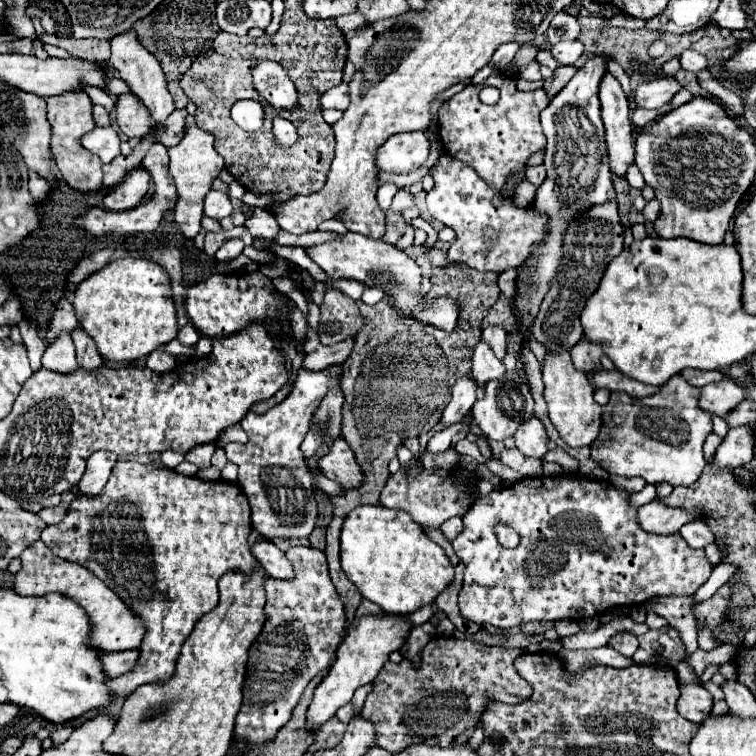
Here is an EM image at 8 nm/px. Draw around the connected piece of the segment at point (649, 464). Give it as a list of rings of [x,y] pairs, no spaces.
[[[680,374],[670,378],[670,382],[666,382],[658,394],[642,400],[642,404],[638,404],[638,400],[626,394],[614,392],[612,400],[604,406],[604,414],[602,414],[604,426],[600,428],[600,434],[592,444],[592,460],[604,464],[608,474],[626,476],[626,478],[640,476],[648,484],[668,482],[672,486],[678,484],[688,486],[696,482],[698,476],[702,474],[702,468],[706,466],[702,446],[706,436],[712,434],[712,418],[698,406],[698,398],[700,398],[700,388],[690,386]]]

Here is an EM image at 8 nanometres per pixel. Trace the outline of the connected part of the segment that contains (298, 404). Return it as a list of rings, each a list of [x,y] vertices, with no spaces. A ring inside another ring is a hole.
[[[332,366],[330,370],[318,370],[309,371],[306,368],[300,368],[298,376],[296,376],[296,384],[290,392],[290,396],[274,406],[272,410],[264,412],[264,414],[246,414],[246,418],[240,422],[244,432],[248,434],[248,444],[240,446],[238,448],[238,456],[228,456],[230,462],[234,462],[238,466],[238,484],[244,488],[244,494],[248,496],[250,500],[250,506],[252,506],[252,526],[262,534],[266,536],[268,540],[272,538],[304,538],[304,536],[310,536],[310,532],[316,528],[316,522],[318,522],[318,502],[316,502],[316,496],[314,496],[314,480],[308,472],[308,466],[306,466],[306,460],[300,452],[300,444],[310,428],[310,420],[312,420],[312,414],[318,406],[318,402],[324,398],[326,394],[326,386],[330,386],[330,382],[334,378],[340,378],[342,374],[342,366]]]

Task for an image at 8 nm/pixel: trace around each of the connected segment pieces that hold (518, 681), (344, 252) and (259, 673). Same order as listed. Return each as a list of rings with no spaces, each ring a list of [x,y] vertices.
[[[432,638],[424,648],[424,664],[418,670],[408,660],[400,664],[386,662],[374,678],[374,690],[368,694],[360,714],[374,724],[380,748],[392,754],[414,744],[446,748],[466,728],[478,724],[490,702],[520,704],[532,696],[530,684],[514,670],[514,658],[518,656],[518,648]]]
[[[346,232],[332,242],[324,242],[312,248],[306,248],[308,256],[334,280],[356,280],[366,288],[380,288],[386,298],[390,298],[390,306],[398,310],[402,316],[410,316],[422,324],[440,328],[444,332],[452,332],[458,322],[458,304],[452,298],[440,296],[432,302],[420,294],[422,286],[422,270],[420,266],[400,248],[386,244],[384,240],[374,240],[362,234]]]
[[[294,546],[286,552],[294,566],[296,578],[282,582],[268,578],[266,588],[266,624],[256,642],[250,646],[244,702],[236,718],[236,744],[234,752],[246,752],[246,748],[262,744],[290,720],[302,690],[308,682],[330,666],[336,658],[336,646],[344,636],[346,616],[342,602],[328,576],[328,566],[322,550]]]

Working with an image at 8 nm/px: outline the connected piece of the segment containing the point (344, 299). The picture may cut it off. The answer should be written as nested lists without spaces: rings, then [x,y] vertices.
[[[330,280],[326,284],[324,302],[320,304],[320,324],[318,338],[322,346],[332,346],[344,340],[354,330],[362,328],[362,316],[356,302],[336,288]]]

